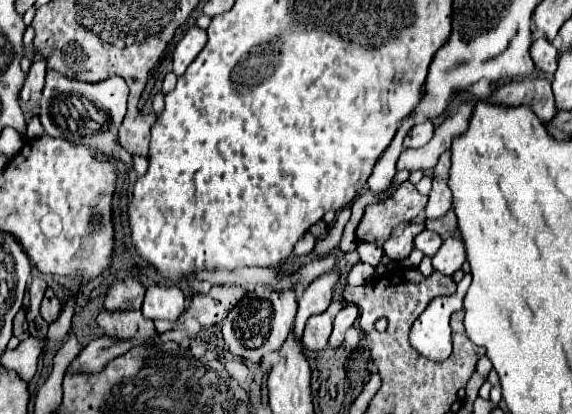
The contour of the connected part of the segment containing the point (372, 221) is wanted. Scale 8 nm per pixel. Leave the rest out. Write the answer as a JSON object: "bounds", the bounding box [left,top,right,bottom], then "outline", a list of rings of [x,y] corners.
{"bounds":[356,181,426,243],"outline":[[[404,181],[398,185],[394,197],[382,205],[368,205],[364,217],[356,229],[358,241],[376,243],[386,241],[394,227],[400,223],[410,223],[416,219],[426,207],[426,195],[420,195],[418,189]]]}

